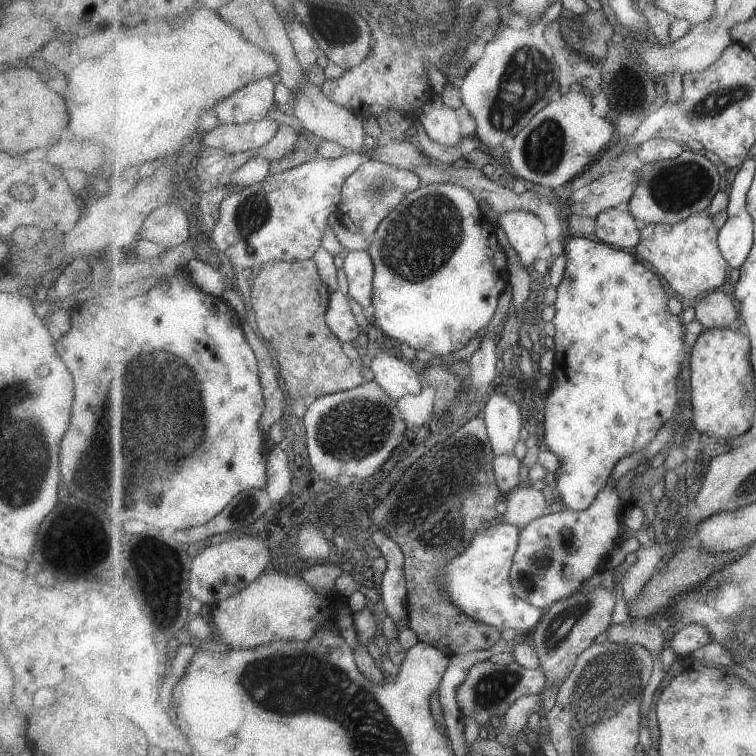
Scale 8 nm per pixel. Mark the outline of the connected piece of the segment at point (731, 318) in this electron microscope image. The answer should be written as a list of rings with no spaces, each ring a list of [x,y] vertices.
[[[715,289],[694,302],[696,315],[706,330],[730,328],[740,318],[741,311],[730,294]]]

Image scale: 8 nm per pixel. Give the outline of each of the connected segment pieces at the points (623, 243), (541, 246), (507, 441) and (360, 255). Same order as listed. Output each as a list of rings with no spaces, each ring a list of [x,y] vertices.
[[[629,204],[603,212],[597,218],[596,235],[619,249],[637,248],[645,224],[632,214]]]
[[[510,210],[500,216],[499,224],[508,232],[526,268],[547,254],[550,240],[546,236],[546,224],[536,212]]]
[[[492,395],[485,407],[485,419],[497,456],[514,454],[522,436],[526,414],[510,396]]]
[[[368,250],[353,251],[345,258],[349,294],[362,306],[373,305],[376,265]]]

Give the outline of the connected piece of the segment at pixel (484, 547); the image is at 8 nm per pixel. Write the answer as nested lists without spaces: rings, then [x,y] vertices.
[[[495,521],[476,534],[472,544],[464,554],[454,556],[438,576],[438,584],[446,590],[456,608],[460,608],[466,616],[472,616],[478,622],[510,628],[521,635],[529,635],[538,626],[546,611],[538,608],[524,598],[520,598],[514,590],[512,569],[516,554],[520,550],[521,536],[524,528]]]

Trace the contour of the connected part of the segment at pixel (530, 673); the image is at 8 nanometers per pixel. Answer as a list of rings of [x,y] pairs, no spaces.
[[[486,660],[478,662],[458,690],[458,702],[462,706],[462,714],[470,717],[480,724],[481,728],[488,728],[492,718],[505,718],[510,712],[510,708],[522,697],[536,696],[538,692],[548,688],[548,674],[544,672],[544,667],[532,670],[522,666],[520,661],[509,664],[498,664]]]

